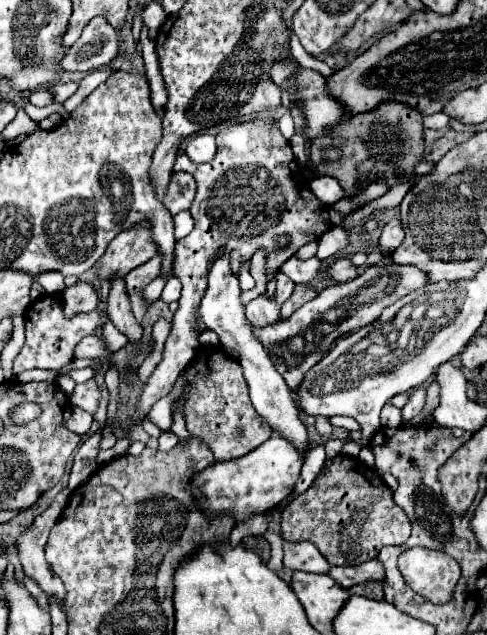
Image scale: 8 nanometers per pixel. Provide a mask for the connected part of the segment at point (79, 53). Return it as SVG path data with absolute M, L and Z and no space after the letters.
M93 18L79 40L63 56L63 72L89 72L105 68L119 52L117 32L105 18Z

